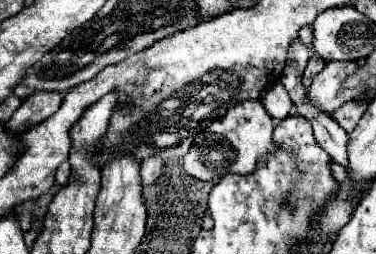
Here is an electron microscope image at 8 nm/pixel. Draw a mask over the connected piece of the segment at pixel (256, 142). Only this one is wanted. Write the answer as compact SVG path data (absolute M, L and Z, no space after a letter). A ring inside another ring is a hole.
M253 99L237 103L221 119L215 119L205 131L195 137L189 153L183 157L185 173L201 181L219 181L219 177L225 173L253 173L263 157L277 151L277 145L273 141L273 129L273 119L265 111L261 101Z

